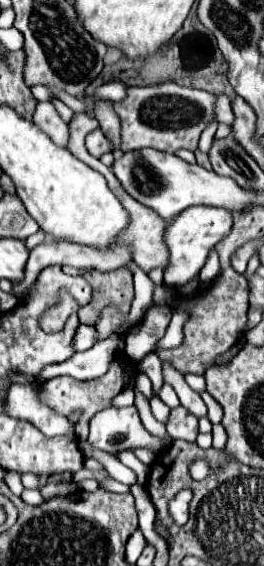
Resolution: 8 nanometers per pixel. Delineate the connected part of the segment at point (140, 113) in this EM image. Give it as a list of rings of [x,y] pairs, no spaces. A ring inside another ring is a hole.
[[[174,81],[150,87],[126,87],[126,97],[114,103],[114,111],[122,121],[122,149],[134,151],[152,147],[164,153],[176,153],[178,149],[196,151],[200,133],[216,121],[214,103],[216,95]]]

